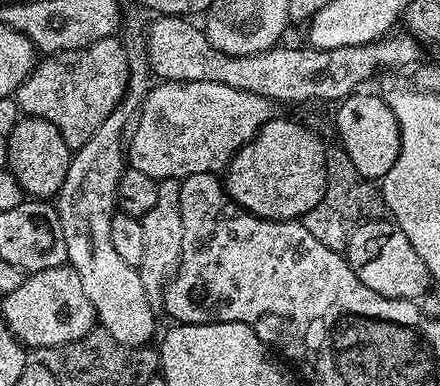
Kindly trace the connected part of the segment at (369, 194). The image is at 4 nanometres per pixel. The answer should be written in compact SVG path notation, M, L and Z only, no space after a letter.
M342 147L328 148L327 154L327 186L325 195L313 211L309 211L301 218L306 229L325 243L325 247L346 250L347 240L351 238L351 232L360 223L368 219L379 219L384 216L382 192L370 180L367 180L357 171L349 155Z

